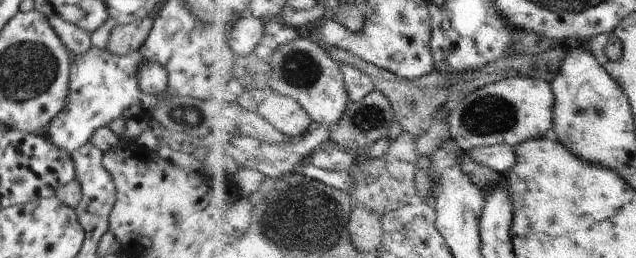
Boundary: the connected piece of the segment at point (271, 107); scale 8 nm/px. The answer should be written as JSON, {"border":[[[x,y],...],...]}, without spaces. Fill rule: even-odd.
{"border":[[[271,94],[269,98],[257,102],[255,108],[267,122],[293,140],[307,135],[316,126],[311,114],[301,106],[301,102],[285,94]]]}

